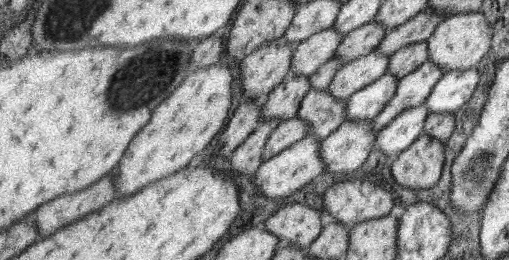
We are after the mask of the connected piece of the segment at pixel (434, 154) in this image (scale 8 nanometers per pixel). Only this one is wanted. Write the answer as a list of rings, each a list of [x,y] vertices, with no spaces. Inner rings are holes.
[[[424,133],[391,162],[394,180],[411,190],[431,188],[439,180],[443,168],[443,142]]]

